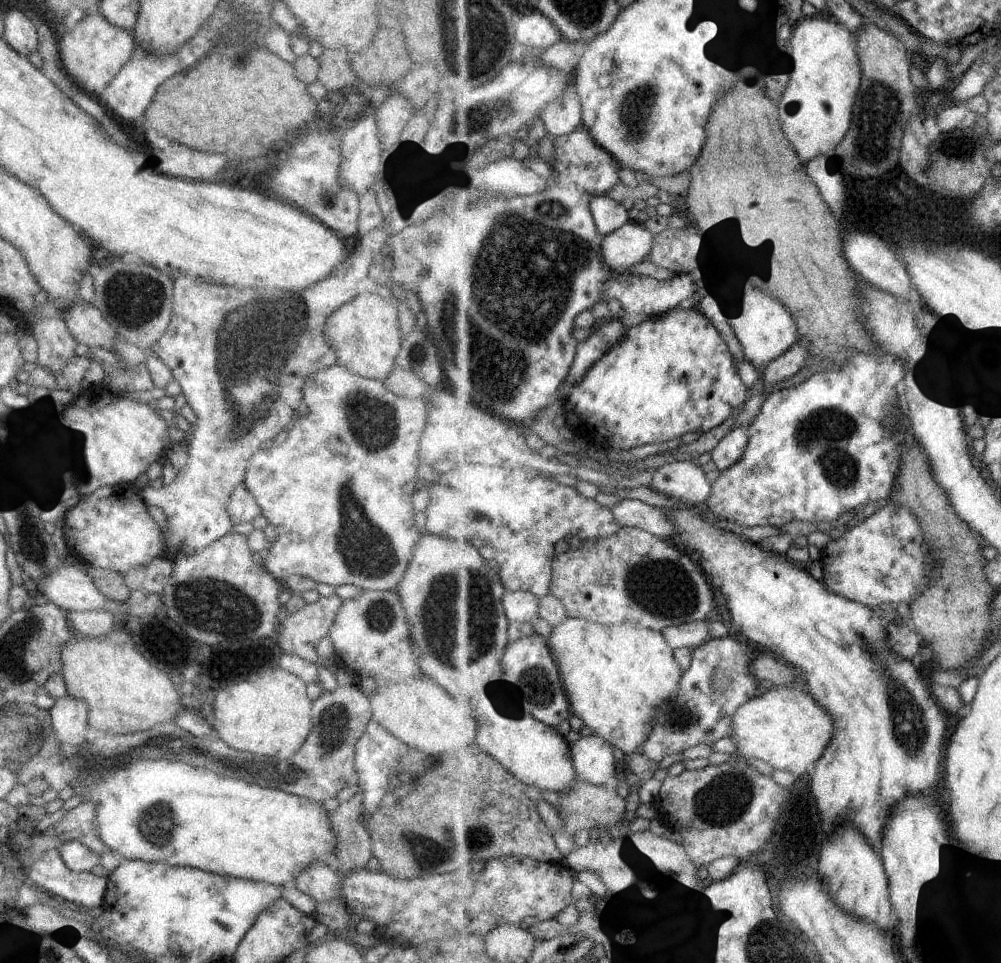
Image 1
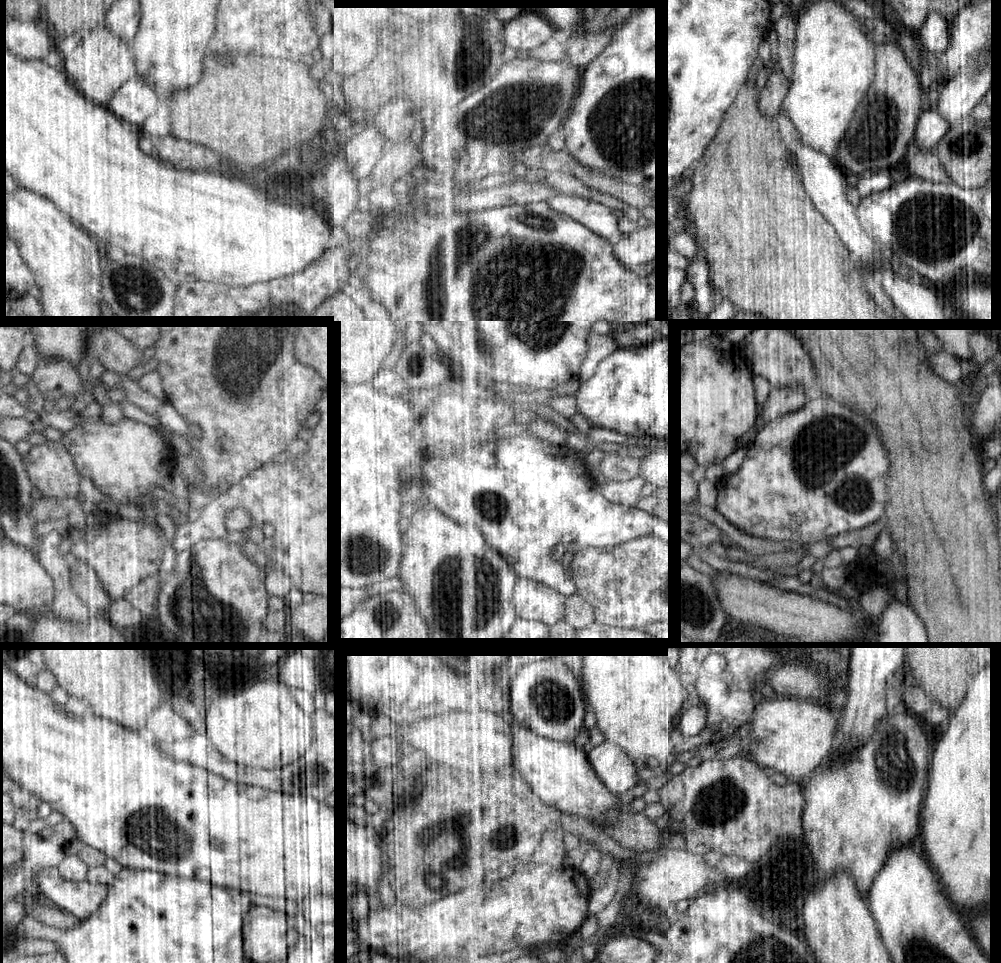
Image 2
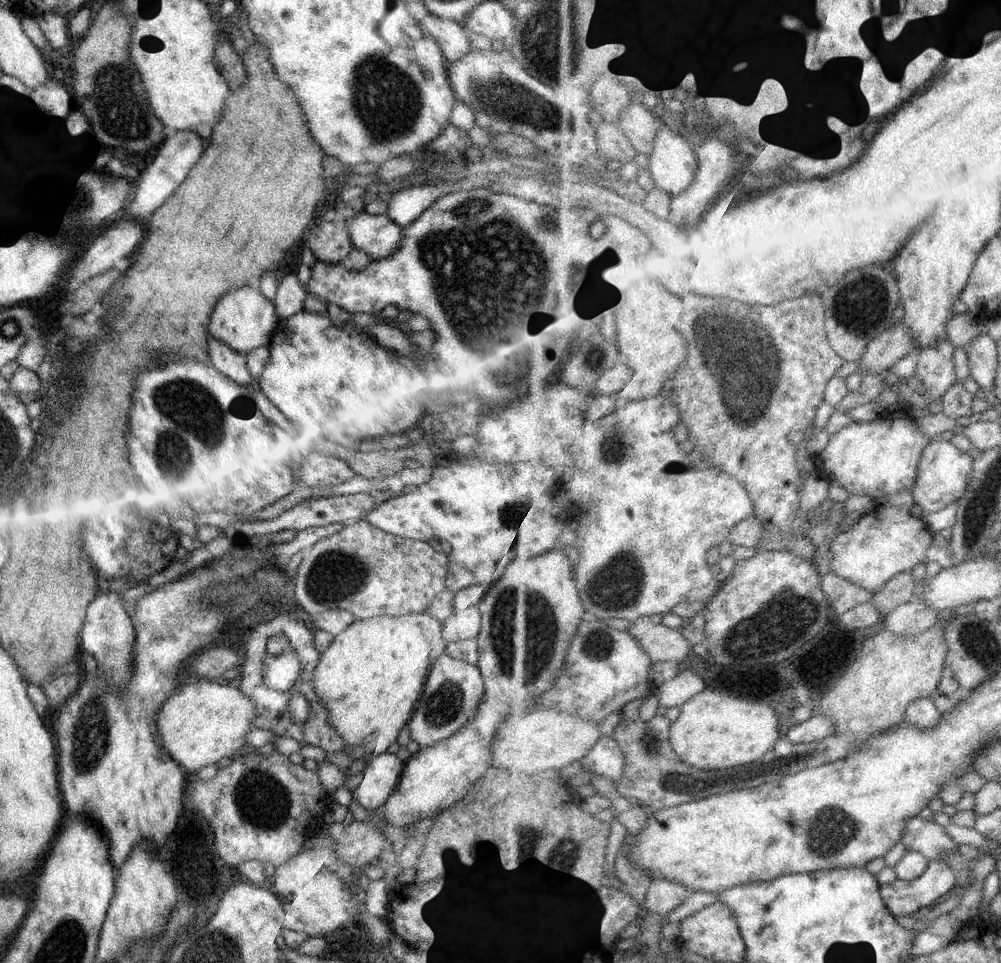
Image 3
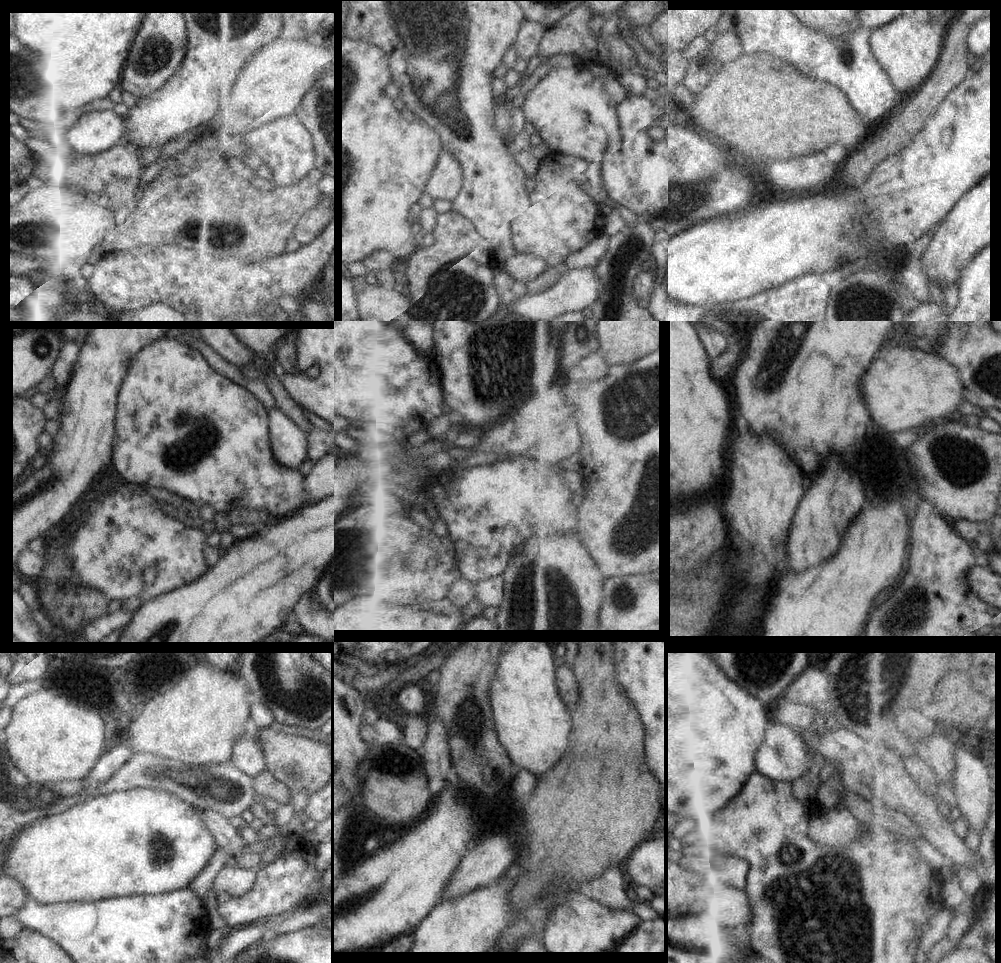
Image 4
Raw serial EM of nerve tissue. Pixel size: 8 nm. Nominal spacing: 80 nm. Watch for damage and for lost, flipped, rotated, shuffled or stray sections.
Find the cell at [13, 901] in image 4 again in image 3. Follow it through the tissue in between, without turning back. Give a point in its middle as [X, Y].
[664, 896]

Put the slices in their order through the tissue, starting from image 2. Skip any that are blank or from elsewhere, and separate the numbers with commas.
2, 3, 1, 4

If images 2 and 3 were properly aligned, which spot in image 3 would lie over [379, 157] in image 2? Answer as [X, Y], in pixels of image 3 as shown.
[633, 146]

